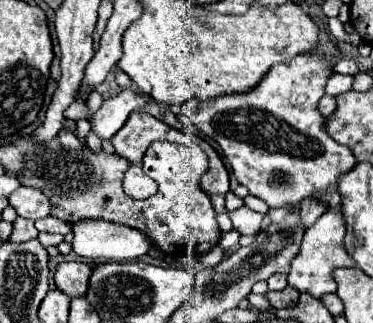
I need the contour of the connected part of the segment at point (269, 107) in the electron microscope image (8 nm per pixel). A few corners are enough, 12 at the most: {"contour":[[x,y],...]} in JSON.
{"contour":[[334,59],[274,65],[180,117],[268,207],[340,207],[356,159],[322,131]]}

